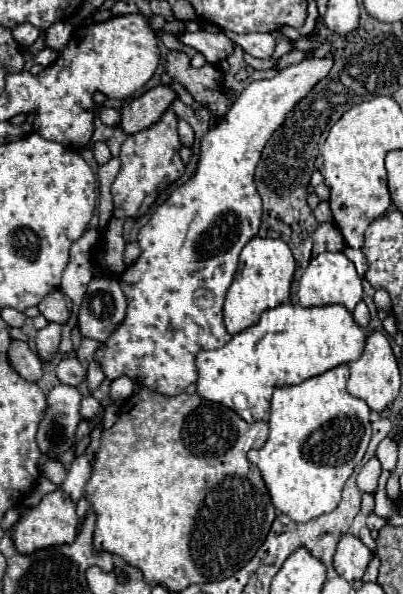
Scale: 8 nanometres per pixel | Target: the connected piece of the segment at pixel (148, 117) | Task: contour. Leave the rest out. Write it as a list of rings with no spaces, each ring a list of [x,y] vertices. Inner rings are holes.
[[[160,84],[159,87],[145,91],[141,97],[131,99],[123,105],[119,127],[127,135],[147,129],[149,125],[159,121],[159,117],[163,115],[163,111],[171,105],[171,101],[175,97],[177,95],[173,93],[173,89],[169,85]]]

